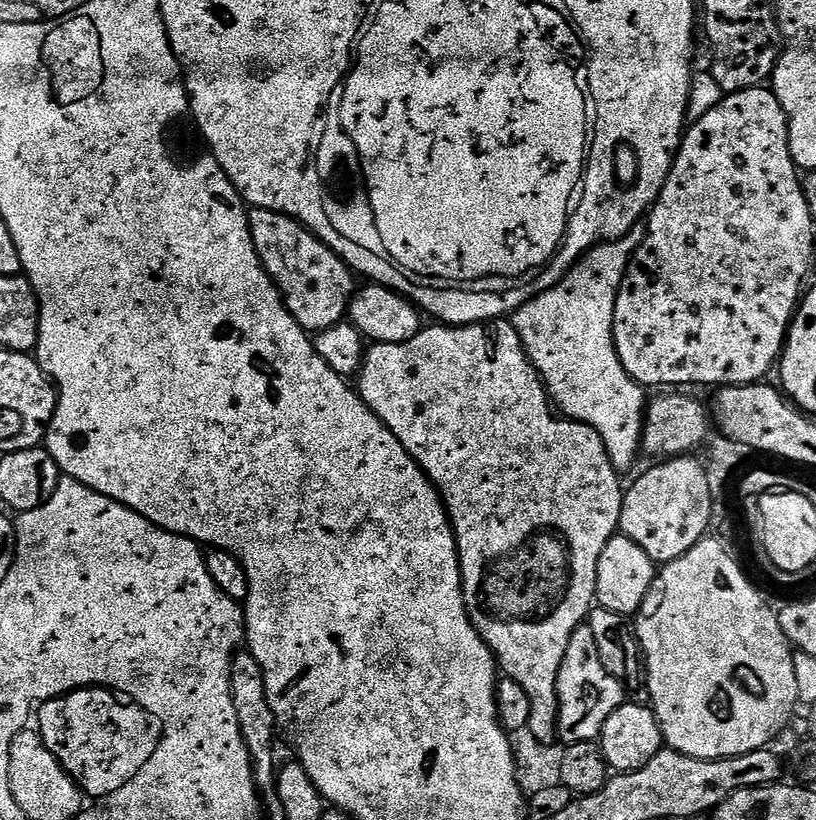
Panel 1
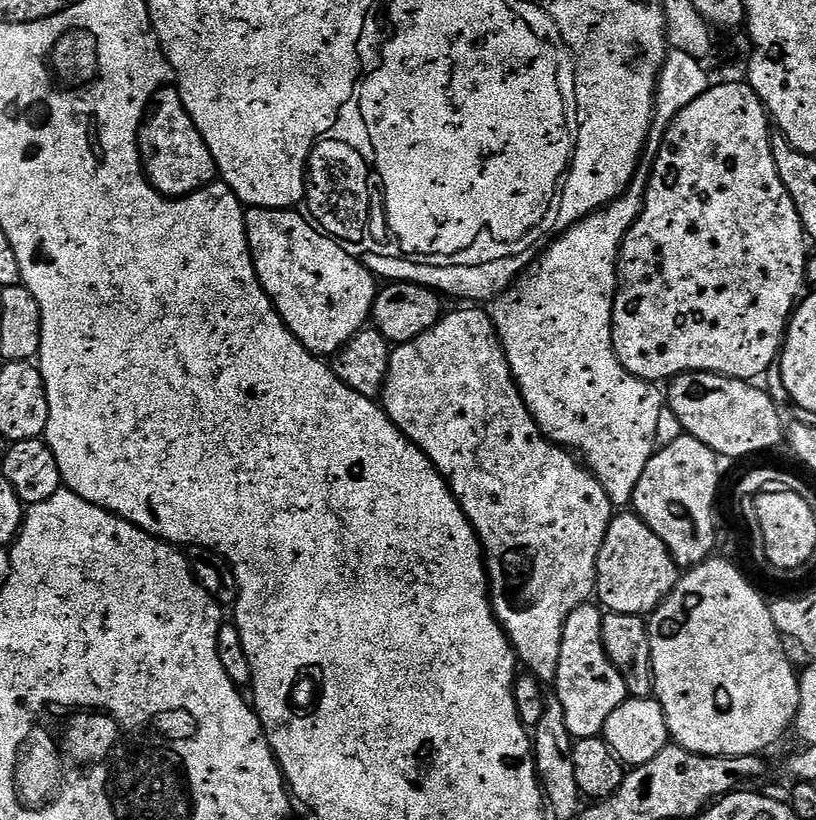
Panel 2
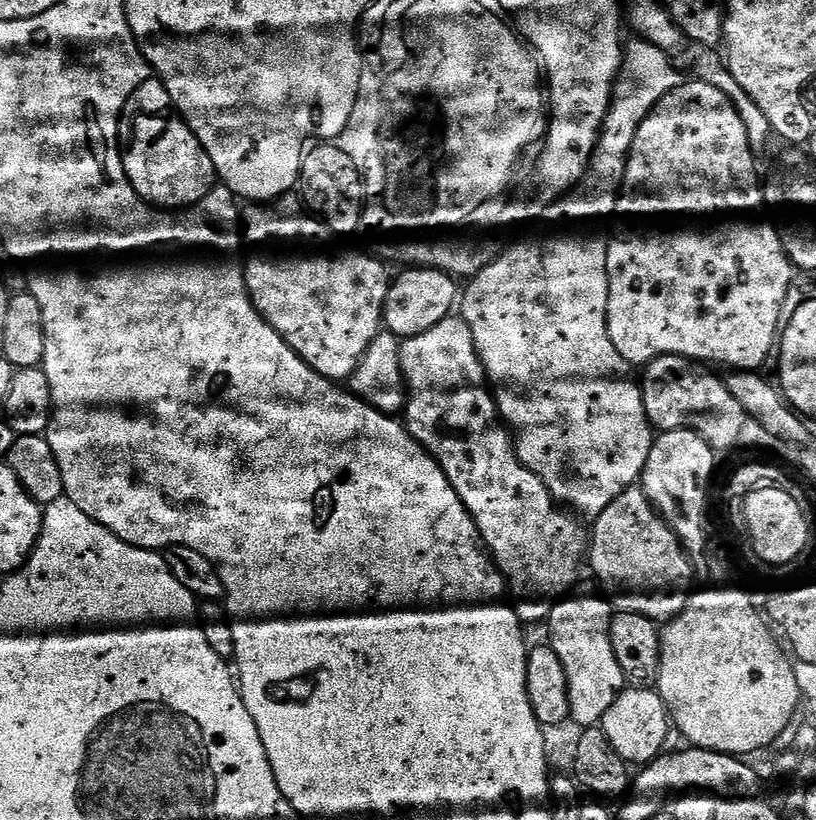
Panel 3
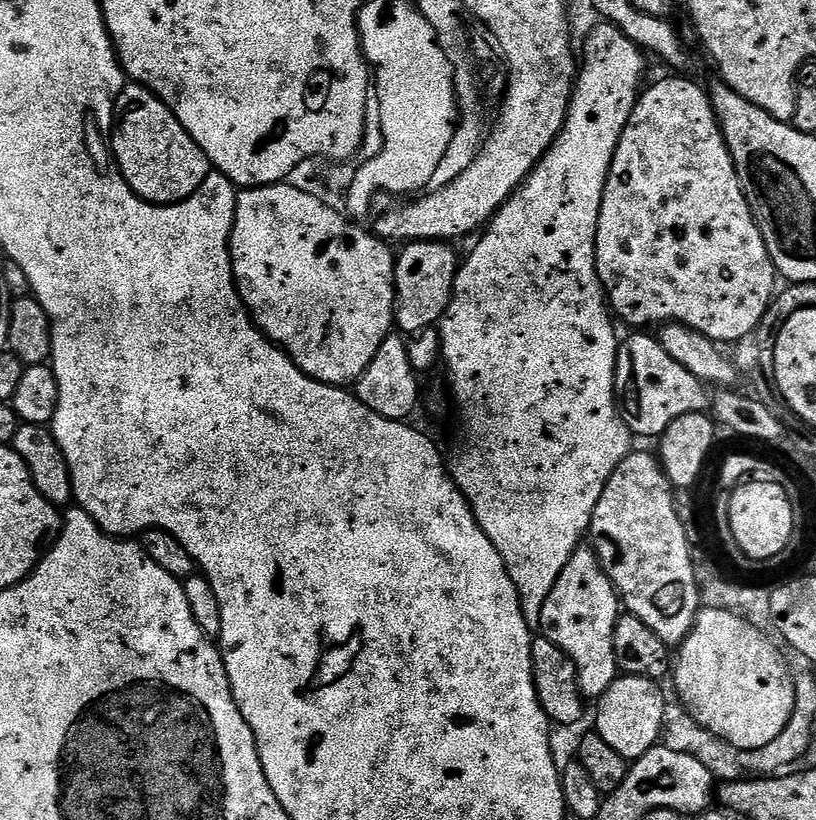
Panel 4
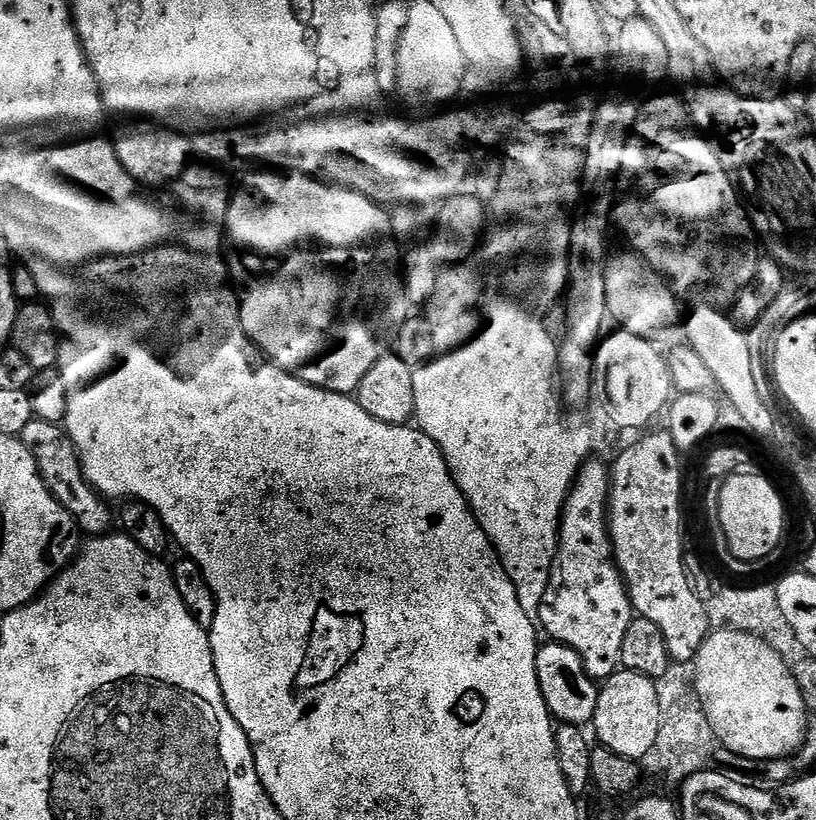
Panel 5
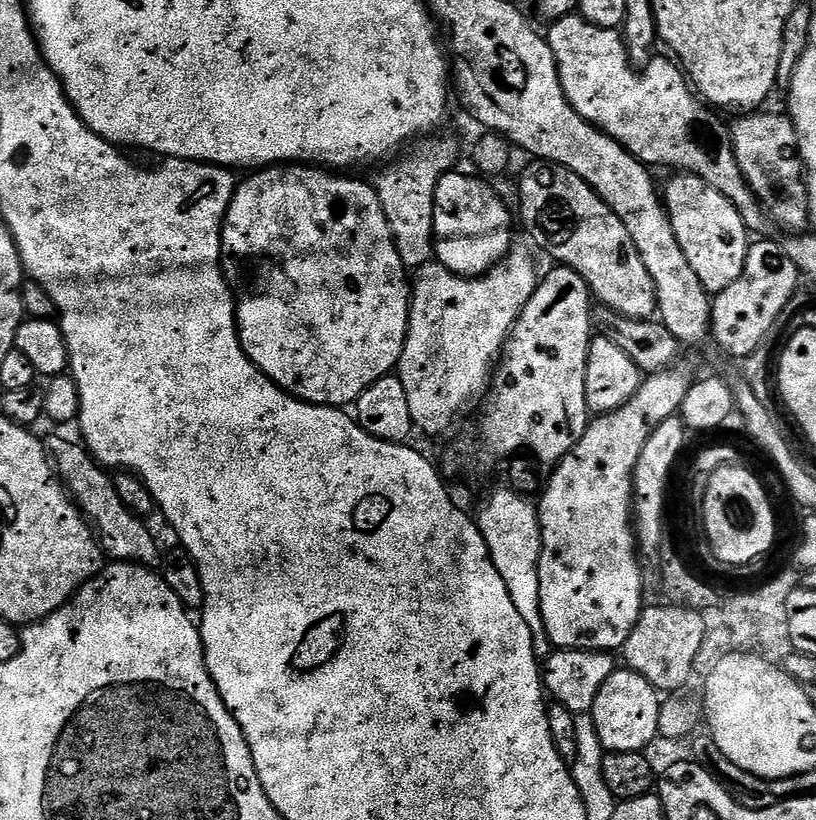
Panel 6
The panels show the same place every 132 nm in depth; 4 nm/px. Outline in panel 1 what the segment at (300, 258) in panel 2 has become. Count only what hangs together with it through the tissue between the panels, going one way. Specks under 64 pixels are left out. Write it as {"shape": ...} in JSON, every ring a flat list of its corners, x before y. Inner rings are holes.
{"shape":[[249,207,248,229,262,266,268,271,268,277,276,283,276,289,284,298,284,305,288,307,296,321,302,325,305,332,309,334,321,332,341,323,347,317,348,304,354,295,354,283,352,284,354,273,337,252,327,248,309,228,305,228,292,217,284,216,281,212,274,210]]}

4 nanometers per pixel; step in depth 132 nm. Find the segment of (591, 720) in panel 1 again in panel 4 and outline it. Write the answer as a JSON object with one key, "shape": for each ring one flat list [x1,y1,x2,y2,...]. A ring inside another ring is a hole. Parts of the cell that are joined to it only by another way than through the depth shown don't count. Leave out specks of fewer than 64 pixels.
{"shape":[[577,548,558,582,554,582,554,590,550,590,550,598,546,598,546,606,542,606,539,631,574,662,580,692,586,698,600,697,617,678,614,626,621,614,622,601,616,595,616,587,604,573,595,548]]}

